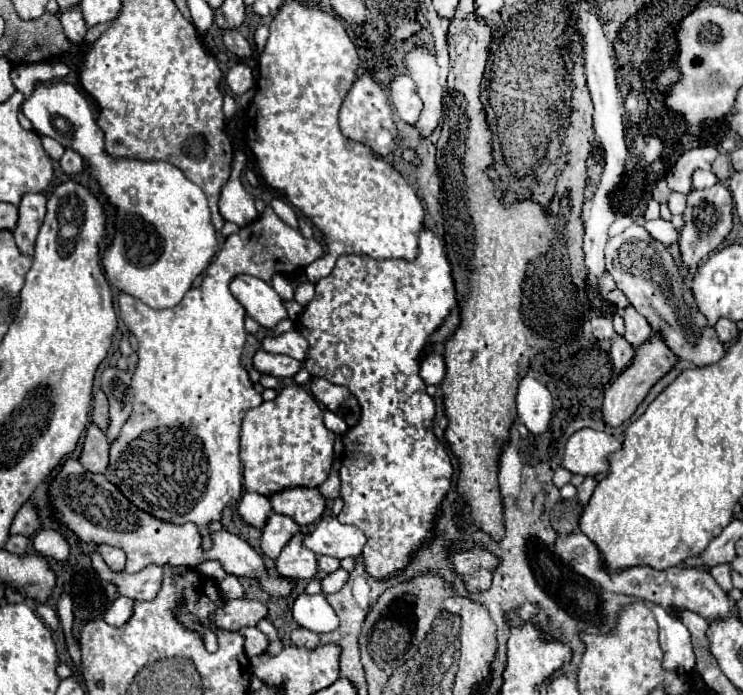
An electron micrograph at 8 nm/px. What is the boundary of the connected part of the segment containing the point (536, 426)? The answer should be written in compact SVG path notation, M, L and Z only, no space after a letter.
M526 375L520 381L516 403L518 419L528 427L530 433L540 435L548 429L552 413L552 395L538 379Z

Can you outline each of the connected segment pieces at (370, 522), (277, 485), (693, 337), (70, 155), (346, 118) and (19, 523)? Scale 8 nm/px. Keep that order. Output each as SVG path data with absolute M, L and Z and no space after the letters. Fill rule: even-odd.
M422 229L420 231L420 239L418 239L418 255L412 259L412 261L406 261L406 259L388 259L388 261L376 261L372 257L366 257L366 255L342 255L338 261L336 261L336 267L332 269L332 273L328 277L322 277L318 283L316 283L316 295L314 299L304 307L302 315L296 319L296 331L308 341L310 349L306 353L306 359L304 359L304 369L312 375L318 375L318 377L324 377L328 379L330 383L336 383L336 385L344 385L356 399L358 399L358 405L362 409L360 413L360 419L354 427L350 427L346 433L342 433L342 441L344 441L344 453L342 453L342 465L340 465L340 481L342 481L342 487L340 487L340 497L344 499L344 507L338 515L338 521L340 523L348 523L348 525L354 525L358 527L364 535L366 535L366 545L362 549L362 559L364 559L364 567L366 567L366 573L378 581L384 581L384 579L390 579L390 577L398 577L412 561L412 555L416 555L416 551L420 551L422 547L430 545L432 539L436 537L434 529L436 529L436 513L438 513L438 507L442 505L442 501L446 499L446 493L450 491L452 487L452 461L450 461L450 455L446 453L446 447L442 445L442 441L438 441L438 437L434 435L434 415L436 415L436 407L434 407L434 401L432 397L426 393L426 383L424 379L420 377L420 351L424 349L426 341L428 341L428 335L446 319L446 315L454 309L456 305L456 299L454 299L454 281L452 281L452 269L450 269L450 263L448 263L448 257L444 253L444 245L442 241L430 231L430 229ZM366 455L372 455L374 459L368 461Z
M290 385L278 391L274 401L264 401L260 407L250 409L242 421L240 439L240 459L244 463L244 485L246 491L256 491L262 495L272 495L288 487L318 487L330 471L334 459L336 435L328 431L322 423L322 409L314 397L300 385Z
M636 223L608 241L606 271L614 277L616 287L624 291L628 301L648 319L654 333L660 331L664 335L664 341L680 359L692 361L696 367L706 367L724 357L724 345L716 331L706 325L704 315L696 311L692 291L672 255L660 241L652 239L644 227Z
M68 147L68 149L64 151L62 159L60 159L62 171L68 173L68 175L74 175L74 173L80 173L80 171L82 171L82 165L84 165L84 159L80 157L80 153Z
M368 73L360 75L354 81L352 89L348 91L348 95L344 97L344 103L340 107L340 129L342 129L342 133L346 137L366 143L368 147L372 147L382 157L390 155L396 149L396 137L398 137L396 119L394 119L394 113L392 113L388 95L372 79L372 75L368 75Z
M24 503L20 507L20 511L16 513L16 517L14 517L14 523L10 527L10 533L12 535L20 533L24 537L32 537L40 529L40 525L42 525L42 519L40 519L36 507L32 503Z

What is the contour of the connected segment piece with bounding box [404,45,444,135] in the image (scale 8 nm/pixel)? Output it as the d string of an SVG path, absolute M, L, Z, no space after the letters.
M416 45L412 47L406 57L404 57L408 75L414 79L418 93L422 97L424 109L420 115L420 121L416 123L422 131L422 135L430 135L438 125L440 125L440 117L442 117L442 87L438 83L438 63L436 57L430 49Z

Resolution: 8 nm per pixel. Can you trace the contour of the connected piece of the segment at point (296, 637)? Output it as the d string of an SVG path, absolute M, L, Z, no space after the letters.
M298 627L292 631L292 643L306 647L306 649L316 649L320 645L320 637L316 633L304 629L304 627Z

